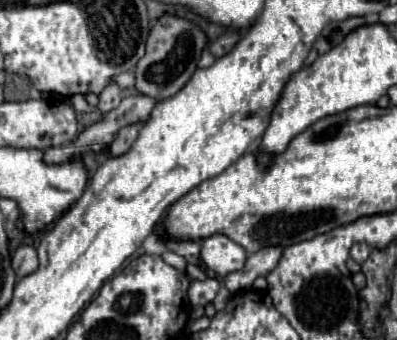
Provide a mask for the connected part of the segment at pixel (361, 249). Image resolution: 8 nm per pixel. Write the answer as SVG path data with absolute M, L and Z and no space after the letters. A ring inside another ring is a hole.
M355 243L355 245L351 247L351 257L353 257L357 263L363 263L363 261L369 257L369 251L371 251L371 247L369 247L367 243Z

